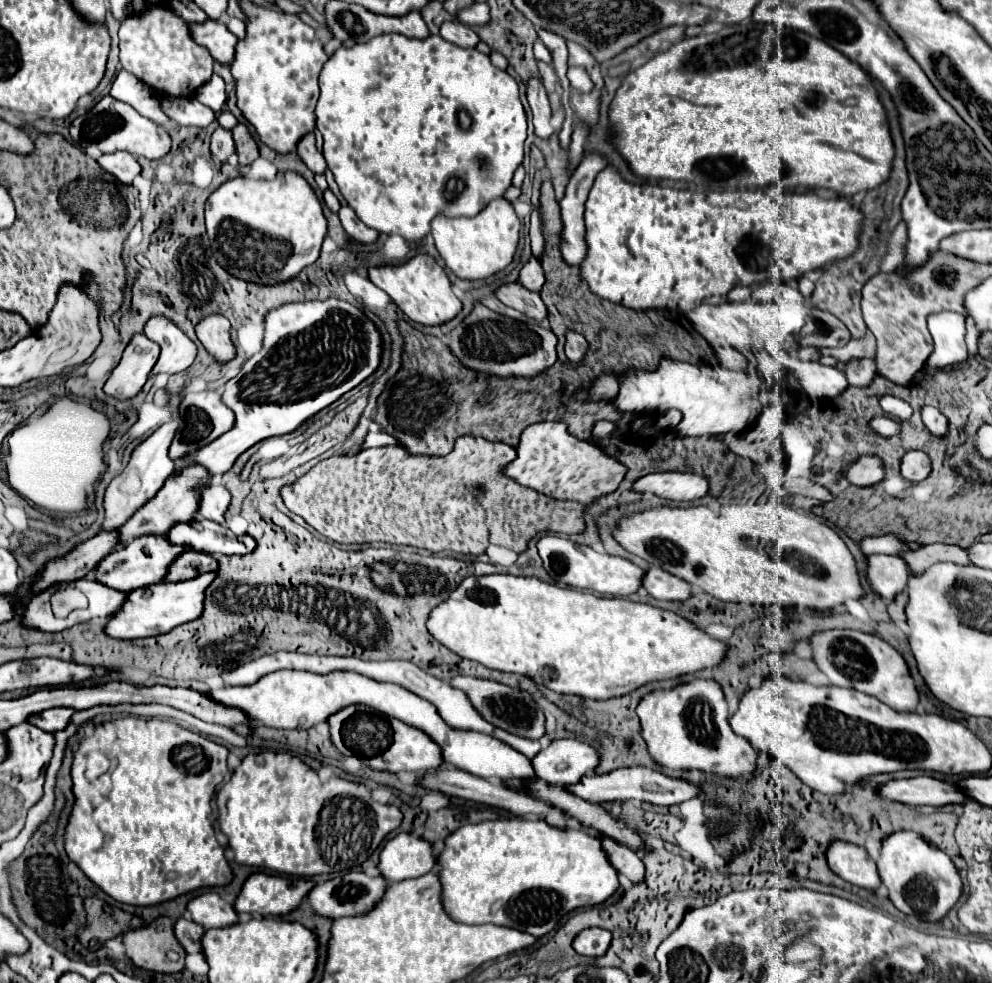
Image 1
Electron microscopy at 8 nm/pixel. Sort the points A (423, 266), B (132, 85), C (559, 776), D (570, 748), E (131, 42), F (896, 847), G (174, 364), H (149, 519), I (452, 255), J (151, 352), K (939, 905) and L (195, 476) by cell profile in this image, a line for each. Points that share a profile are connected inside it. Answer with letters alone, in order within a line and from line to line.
A
B
C D
E
F K
G
H L
I
J

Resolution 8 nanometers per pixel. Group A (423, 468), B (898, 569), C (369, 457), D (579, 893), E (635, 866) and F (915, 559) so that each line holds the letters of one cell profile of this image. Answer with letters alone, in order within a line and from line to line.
A C
B
D
E
F

